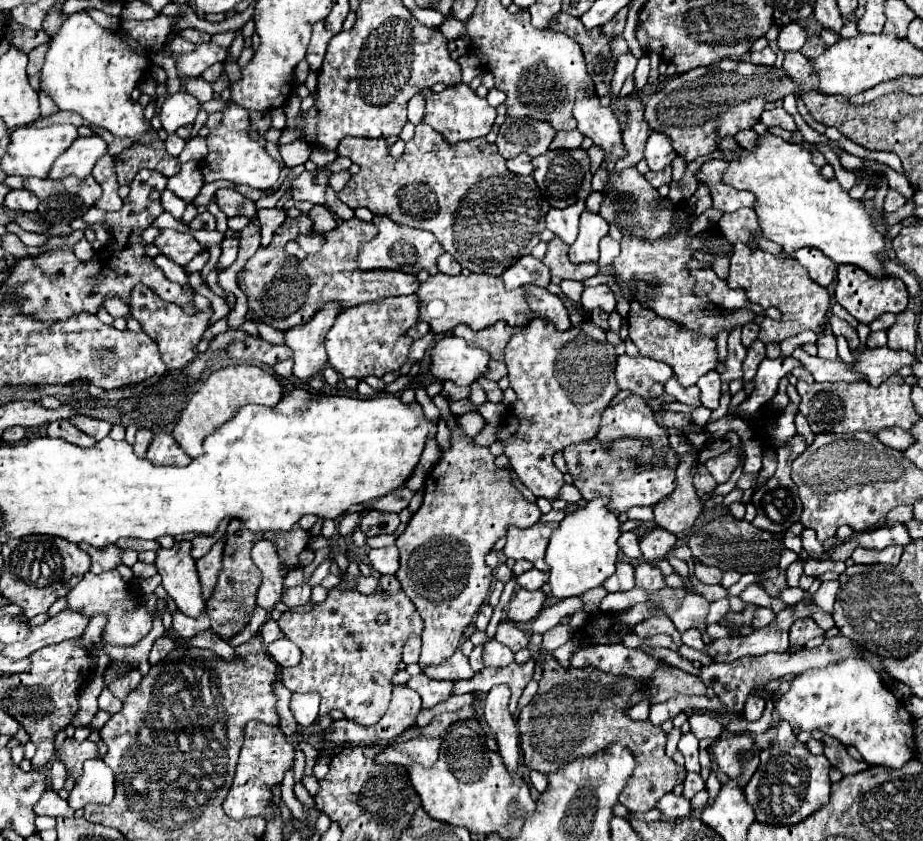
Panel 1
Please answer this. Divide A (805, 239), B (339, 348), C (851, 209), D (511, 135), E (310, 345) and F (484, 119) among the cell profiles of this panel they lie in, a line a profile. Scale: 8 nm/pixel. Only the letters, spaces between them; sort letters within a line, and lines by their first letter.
A C
B
D
E
F

